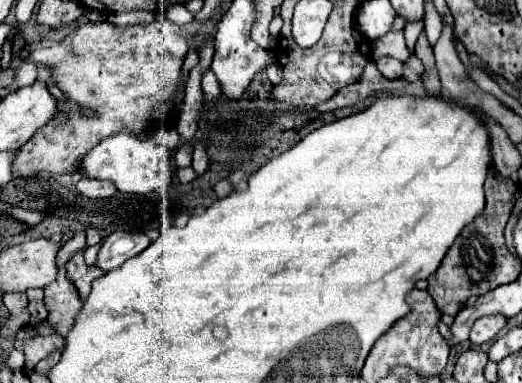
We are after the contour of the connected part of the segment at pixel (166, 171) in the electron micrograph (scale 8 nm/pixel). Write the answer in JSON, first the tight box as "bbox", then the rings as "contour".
{"bbox":[79,128,179,194],"contour":[[[171,128],[169,134],[155,134],[151,140],[139,140],[137,136],[129,136],[125,132],[117,136],[109,136],[101,140],[95,148],[91,148],[85,158],[79,162],[81,176],[89,180],[109,180],[117,186],[119,192],[129,194],[149,194],[159,188],[167,188],[173,180],[173,168],[171,168],[171,152],[179,142],[179,134],[175,128]]]}

